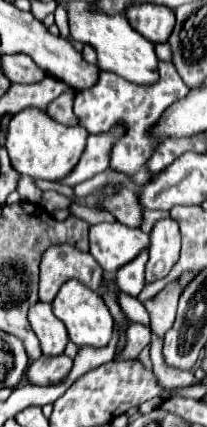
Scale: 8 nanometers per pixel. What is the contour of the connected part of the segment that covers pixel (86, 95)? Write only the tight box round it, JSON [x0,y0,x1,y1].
[75,62,189,192]

